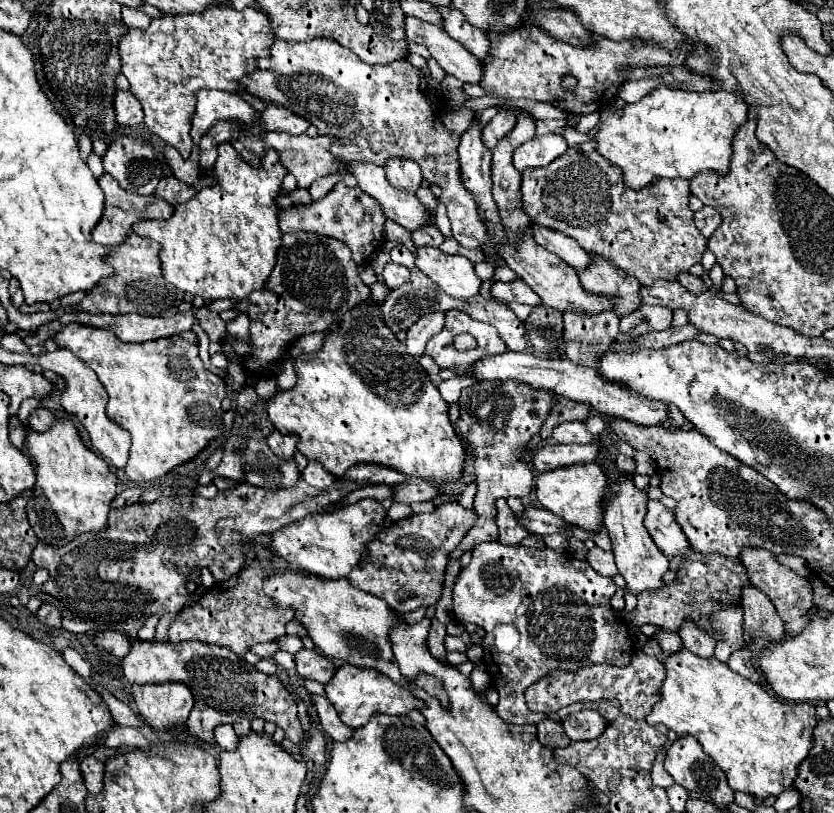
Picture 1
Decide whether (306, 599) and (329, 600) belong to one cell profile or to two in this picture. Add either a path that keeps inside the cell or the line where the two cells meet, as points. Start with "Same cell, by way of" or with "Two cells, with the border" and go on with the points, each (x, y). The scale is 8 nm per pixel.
Same cell, by way of (318, 606)

